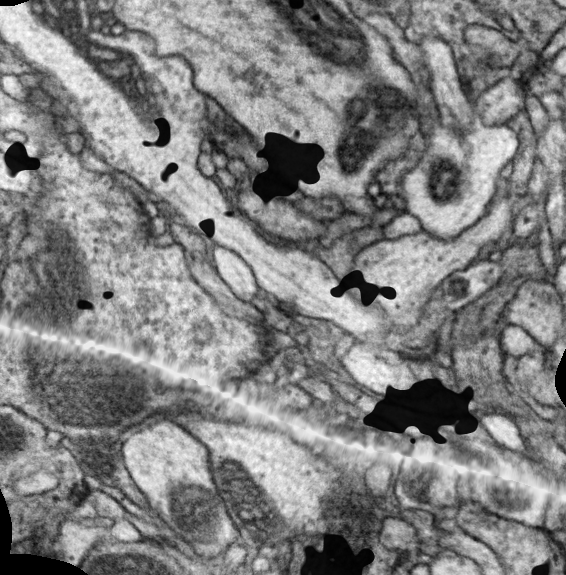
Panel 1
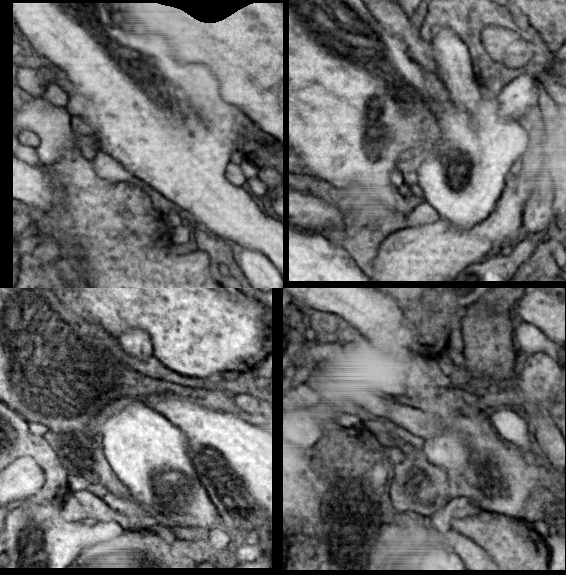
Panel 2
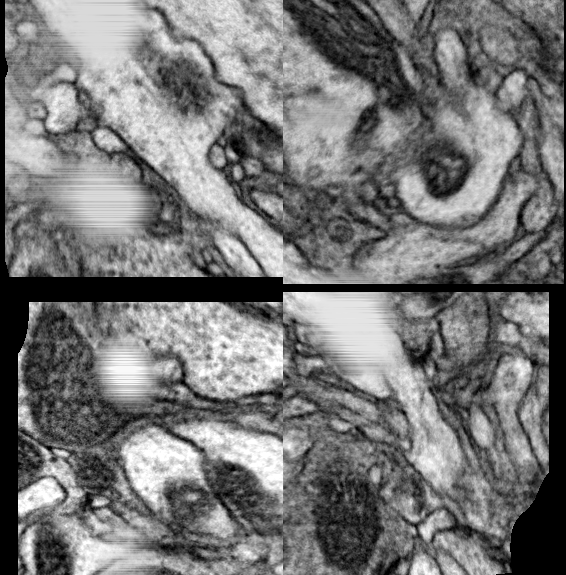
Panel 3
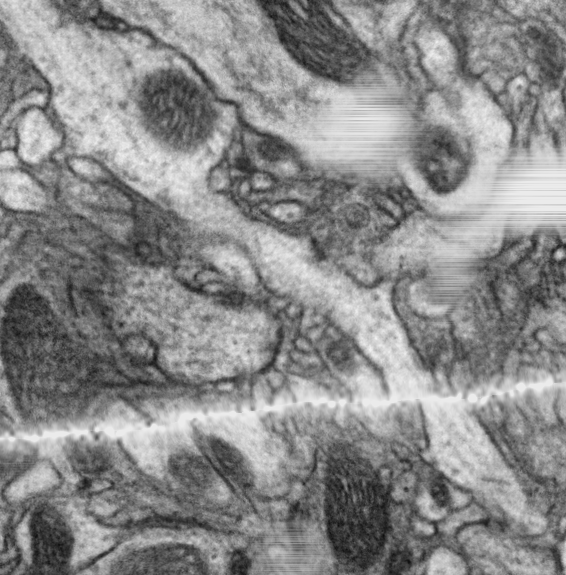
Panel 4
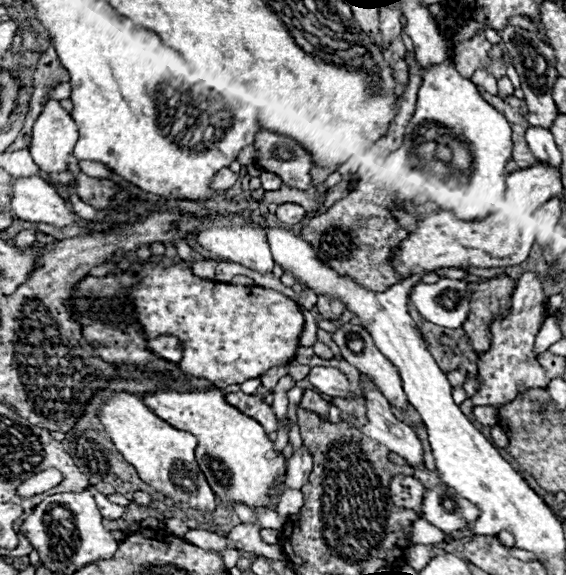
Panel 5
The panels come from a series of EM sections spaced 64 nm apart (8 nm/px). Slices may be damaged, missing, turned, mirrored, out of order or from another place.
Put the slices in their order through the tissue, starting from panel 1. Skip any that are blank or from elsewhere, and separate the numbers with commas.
1, 2, 3, 4, 5

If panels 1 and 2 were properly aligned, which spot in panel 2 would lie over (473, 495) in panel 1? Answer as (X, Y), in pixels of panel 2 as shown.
(459, 491)

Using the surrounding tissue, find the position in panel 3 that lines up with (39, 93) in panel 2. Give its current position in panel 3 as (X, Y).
(50, 70)

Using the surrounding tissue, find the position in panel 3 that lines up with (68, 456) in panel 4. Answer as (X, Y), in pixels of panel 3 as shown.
(72, 474)

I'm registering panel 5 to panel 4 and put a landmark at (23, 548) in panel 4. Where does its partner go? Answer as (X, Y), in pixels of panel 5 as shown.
(35, 545)

